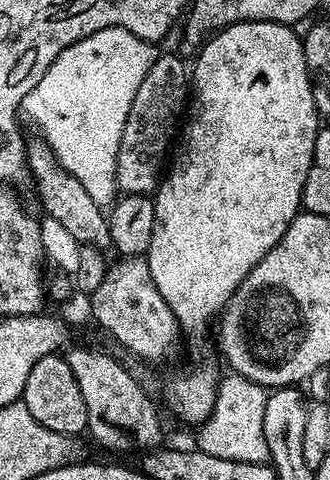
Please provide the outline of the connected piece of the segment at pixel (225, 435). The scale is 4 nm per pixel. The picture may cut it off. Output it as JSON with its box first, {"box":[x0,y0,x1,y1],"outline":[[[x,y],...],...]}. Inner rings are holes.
{"box":[198,373,269,463],"outline":[[[236,373],[222,377],[214,400],[213,412],[198,430],[201,434],[199,449],[218,459],[233,459],[239,463],[261,463],[269,460],[269,448],[263,433],[263,415],[268,398],[266,387]]]}

